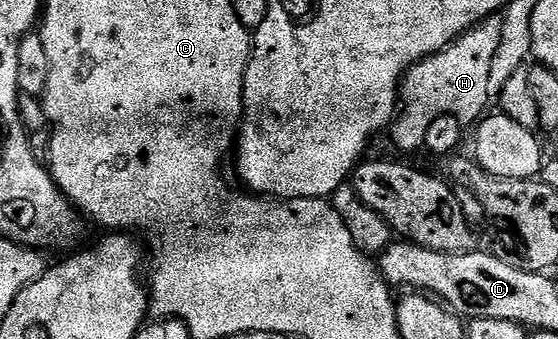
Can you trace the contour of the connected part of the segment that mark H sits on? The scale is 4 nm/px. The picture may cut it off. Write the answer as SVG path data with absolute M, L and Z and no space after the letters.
M488 17L452 41L443 51L433 57L426 57L406 73L400 109L391 125L393 141L399 148L409 153L416 149L424 150L427 127L431 127L431 119L439 115L451 115L465 127L480 122L486 112L485 104L491 101L487 95L487 87L491 83L491 62L495 59L502 35L501 17Z

